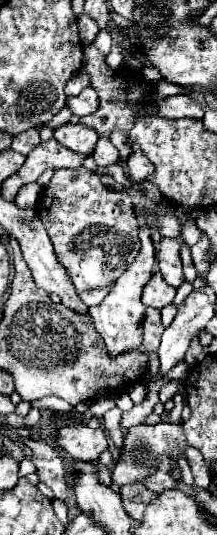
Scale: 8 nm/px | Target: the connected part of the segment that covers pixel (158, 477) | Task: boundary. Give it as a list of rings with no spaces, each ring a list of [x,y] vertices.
[[[158,422],[156,426],[138,424],[126,432],[124,452],[120,458],[122,462],[120,460],[116,462],[116,466],[112,470],[112,482],[116,482],[116,484],[142,482],[156,494],[160,494],[168,488],[176,488],[176,482],[170,476],[170,460],[176,458],[178,454],[184,454],[186,446],[188,446],[188,442],[184,438],[184,430],[178,424],[168,424],[168,422]]]

